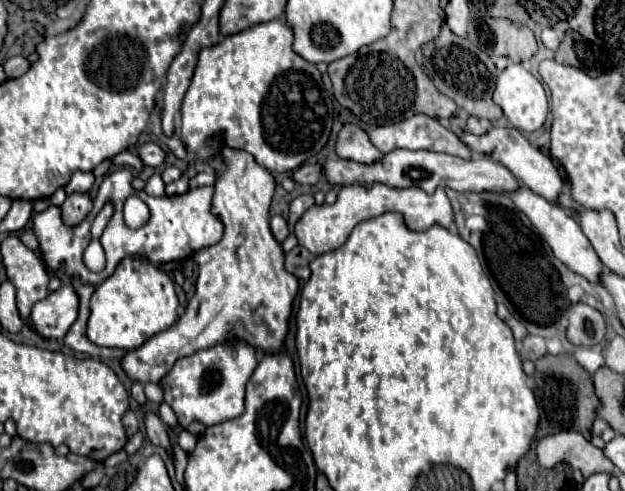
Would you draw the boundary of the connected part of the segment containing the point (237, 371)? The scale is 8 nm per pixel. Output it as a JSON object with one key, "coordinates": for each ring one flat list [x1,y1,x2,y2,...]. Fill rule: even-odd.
{"coordinates":[[245,341,215,345,205,351,197,351,185,359,179,359,173,369,159,381,163,389,163,401,175,411,179,425,187,427,191,421,199,421,207,427,235,419,245,409,245,385,257,367,257,351]]}

